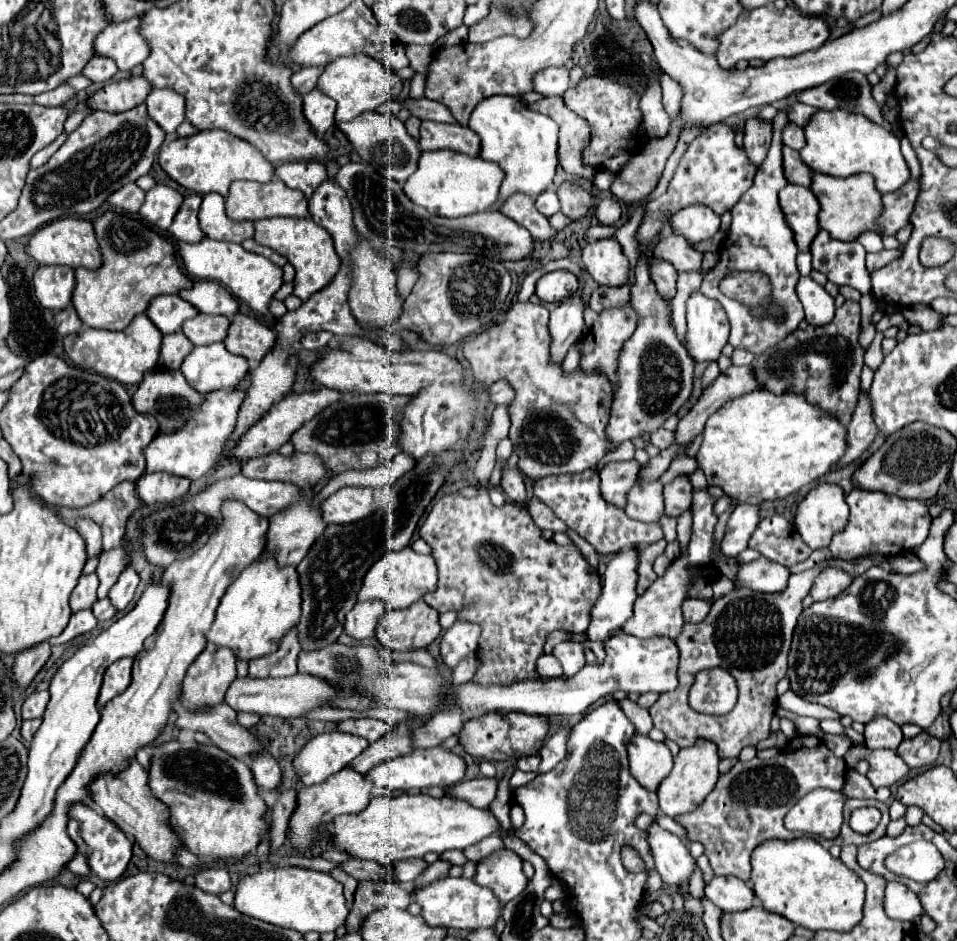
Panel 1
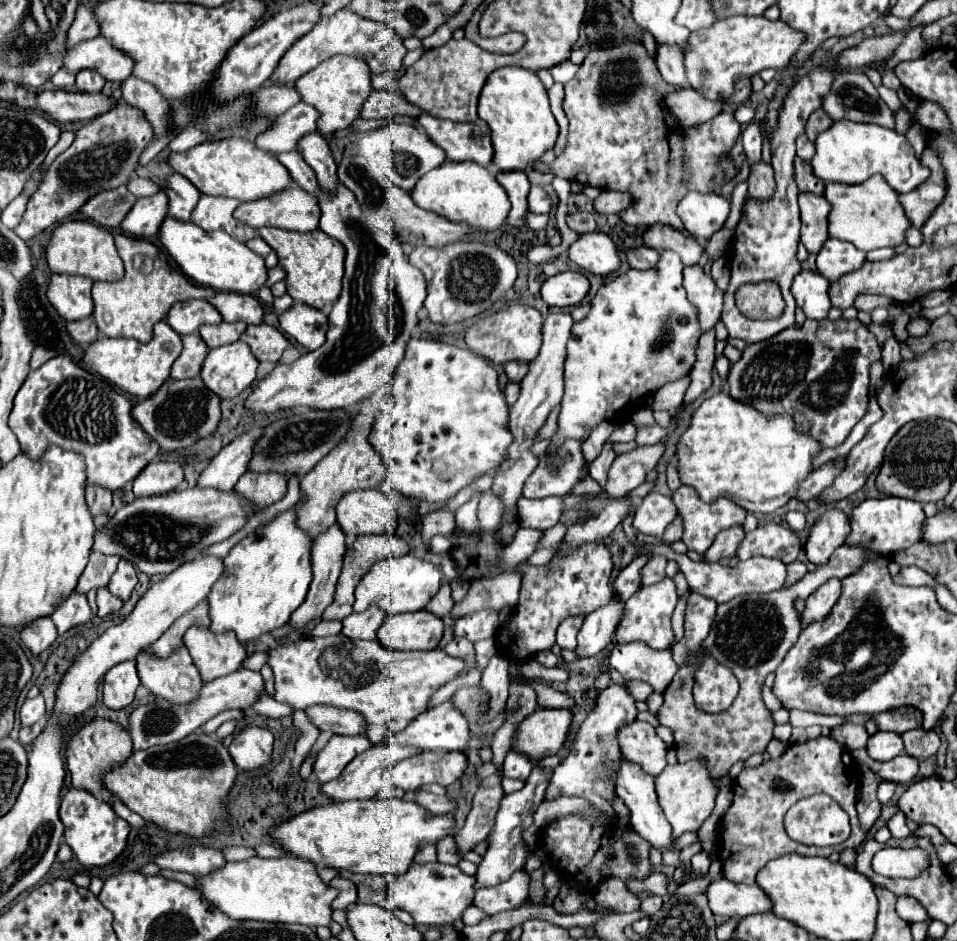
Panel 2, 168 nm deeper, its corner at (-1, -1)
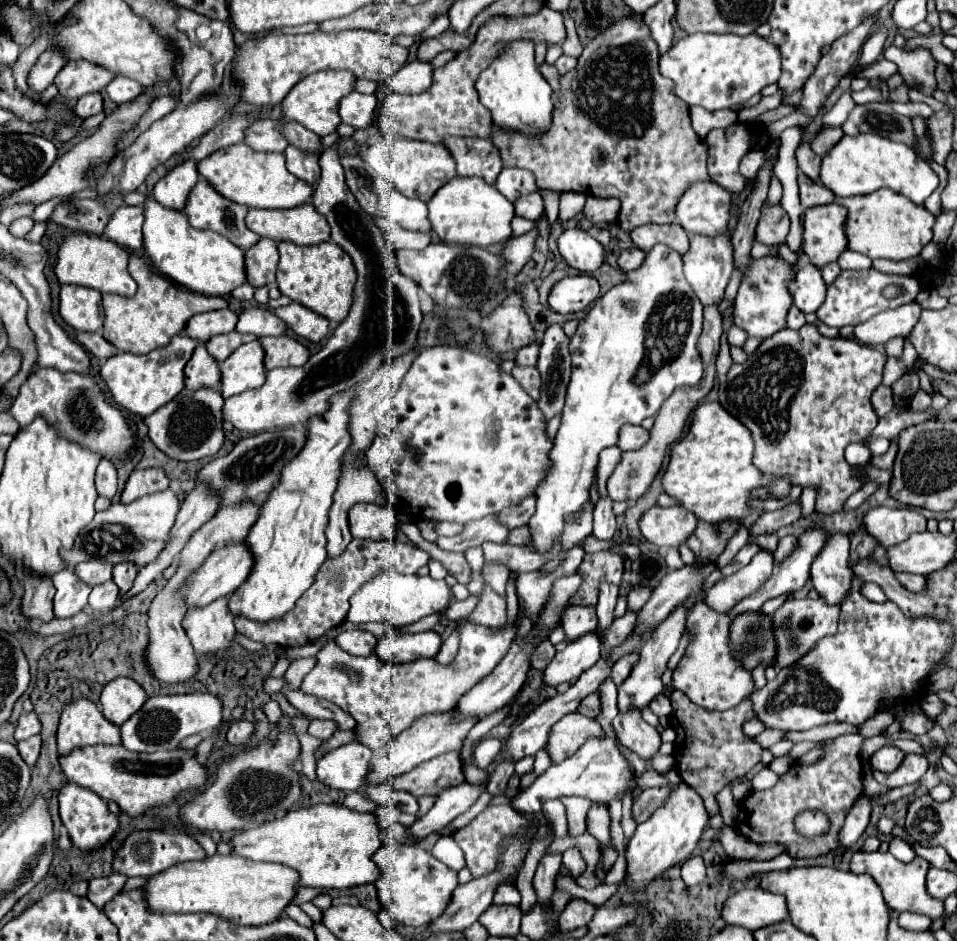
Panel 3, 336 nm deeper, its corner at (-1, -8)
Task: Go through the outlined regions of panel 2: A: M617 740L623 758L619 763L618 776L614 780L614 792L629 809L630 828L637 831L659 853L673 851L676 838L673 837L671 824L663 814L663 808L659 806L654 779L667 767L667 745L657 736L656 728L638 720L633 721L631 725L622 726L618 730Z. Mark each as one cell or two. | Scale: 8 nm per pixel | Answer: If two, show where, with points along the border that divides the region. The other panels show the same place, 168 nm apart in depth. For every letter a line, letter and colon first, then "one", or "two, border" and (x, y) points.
A: two, border (623, 758), (634, 762), (653, 778)

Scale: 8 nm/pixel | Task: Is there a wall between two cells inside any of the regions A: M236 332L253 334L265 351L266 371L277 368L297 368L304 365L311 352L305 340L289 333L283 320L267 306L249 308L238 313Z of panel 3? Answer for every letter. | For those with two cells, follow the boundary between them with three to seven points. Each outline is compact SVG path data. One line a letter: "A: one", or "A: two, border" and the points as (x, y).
A: two, border (289, 333), (274, 336), (260, 339)

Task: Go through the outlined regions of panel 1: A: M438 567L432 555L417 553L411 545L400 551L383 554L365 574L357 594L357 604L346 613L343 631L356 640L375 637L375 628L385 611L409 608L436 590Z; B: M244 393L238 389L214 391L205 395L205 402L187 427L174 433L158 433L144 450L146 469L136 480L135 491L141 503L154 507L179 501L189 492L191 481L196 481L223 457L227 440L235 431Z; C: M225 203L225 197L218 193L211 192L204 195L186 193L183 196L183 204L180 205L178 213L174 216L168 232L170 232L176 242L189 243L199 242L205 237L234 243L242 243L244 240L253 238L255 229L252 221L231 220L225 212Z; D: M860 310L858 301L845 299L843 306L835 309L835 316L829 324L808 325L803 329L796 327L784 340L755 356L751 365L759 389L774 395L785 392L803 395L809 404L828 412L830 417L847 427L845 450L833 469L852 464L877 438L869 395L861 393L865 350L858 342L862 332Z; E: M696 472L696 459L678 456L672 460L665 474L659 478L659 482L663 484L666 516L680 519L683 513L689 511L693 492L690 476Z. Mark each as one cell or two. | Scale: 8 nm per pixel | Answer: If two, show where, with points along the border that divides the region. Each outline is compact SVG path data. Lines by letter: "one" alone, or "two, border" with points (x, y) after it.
A: two, border (357, 601), (379, 599), (386, 609)
B: two, border (145, 473), (165, 471), (191, 480)
C: two, border (201, 195), (197, 220), (205, 236)
D: two, border (860, 392), (849, 424), (846, 426)
E: two, border (689, 476), (686, 474), (678, 475), (663, 485)

